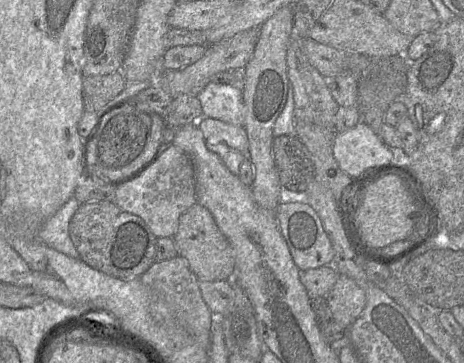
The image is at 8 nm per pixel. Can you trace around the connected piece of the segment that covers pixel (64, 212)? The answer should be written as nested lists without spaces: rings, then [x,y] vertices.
[[[71,197],[37,232],[37,237],[48,247],[72,258],[80,258],[69,234],[69,223],[78,207],[77,199]]]

